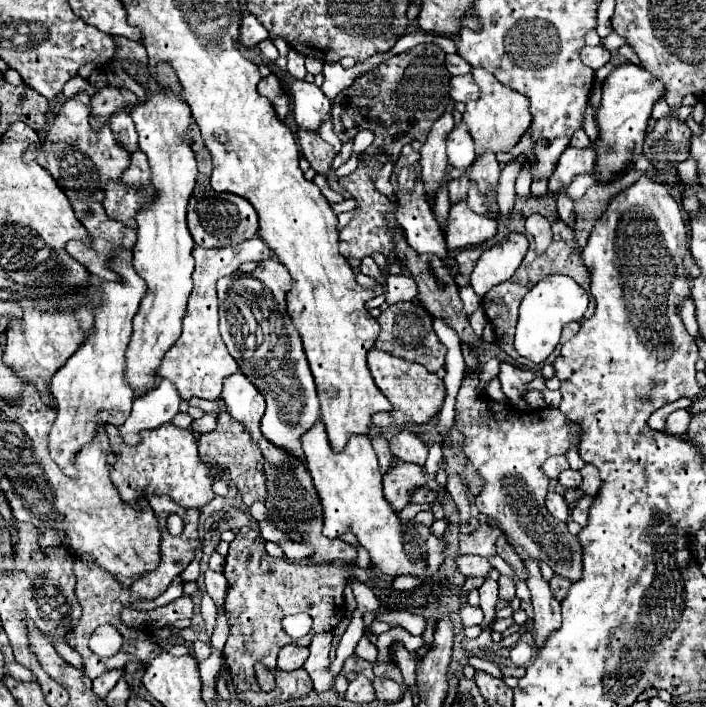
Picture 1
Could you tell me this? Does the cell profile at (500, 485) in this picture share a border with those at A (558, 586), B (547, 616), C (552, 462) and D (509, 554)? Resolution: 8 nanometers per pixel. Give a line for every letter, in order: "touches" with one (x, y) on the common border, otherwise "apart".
A: touches (563, 576)
B: touches (532, 557)
C: touches (544, 462)
D: touches (512, 545)

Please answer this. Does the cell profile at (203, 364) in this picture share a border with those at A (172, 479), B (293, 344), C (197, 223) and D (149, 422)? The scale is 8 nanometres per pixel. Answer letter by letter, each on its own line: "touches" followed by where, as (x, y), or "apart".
A: apart
B: touches (219, 319)
C: touches (227, 245)
D: touches (175, 384)

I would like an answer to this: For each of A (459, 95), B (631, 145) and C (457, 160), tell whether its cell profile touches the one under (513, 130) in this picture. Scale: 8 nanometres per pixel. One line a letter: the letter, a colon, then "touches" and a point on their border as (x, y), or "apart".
A: touches (478, 87)
B: apart
C: touches (470, 136)

